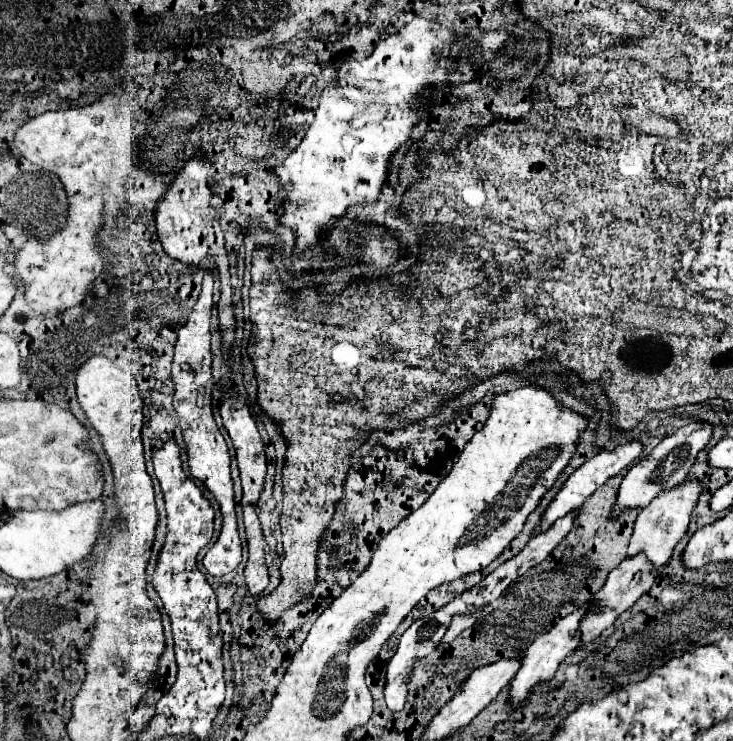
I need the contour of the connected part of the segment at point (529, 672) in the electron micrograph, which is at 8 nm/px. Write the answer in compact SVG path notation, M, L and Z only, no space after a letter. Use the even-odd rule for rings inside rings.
M583 604L581 608L577 608L575 612L571 612L569 616L561 618L547 634L539 636L523 654L521 658L521 668L517 672L517 676L511 680L511 700L513 704L519 704L519 702L525 702L529 690L539 684L539 682L547 682L553 678L559 662L563 662L563 658L567 658L575 648L581 646L581 636L579 636L579 620L587 614L587 608L589 604Z

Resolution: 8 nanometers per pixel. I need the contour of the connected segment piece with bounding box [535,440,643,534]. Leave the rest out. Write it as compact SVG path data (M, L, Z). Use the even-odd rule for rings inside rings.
M631 440L631 442L623 444L623 446L617 446L617 448L611 450L611 452L609 452L609 450L601 450L597 456L593 456L591 460L587 460L587 462L585 462L579 470L575 470L575 472L569 476L569 480L561 486L559 494L555 496L555 500L549 504L547 512L543 514L541 526L535 530L535 534L537 534L537 532L545 532L547 528L551 528L551 524L555 524L557 518L569 514L573 508L579 508L599 486L603 486L609 478L617 476L621 470L625 470L627 466L631 466L631 464L633 464L637 458L641 458L641 456L643 456L643 444L641 444L639 440Z

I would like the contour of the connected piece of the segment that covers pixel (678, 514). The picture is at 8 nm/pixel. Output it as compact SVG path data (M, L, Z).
M687 478L683 484L677 484L675 488L667 490L667 492L661 492L649 506L645 506L639 512L639 516L635 520L635 530L633 530L633 536L631 536L627 556L635 556L635 554L643 552L655 566L661 566L661 564L669 562L675 544L687 532L691 512L695 510L703 490L705 490L705 484L699 478Z

